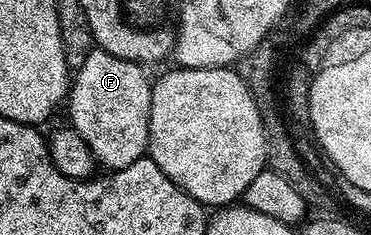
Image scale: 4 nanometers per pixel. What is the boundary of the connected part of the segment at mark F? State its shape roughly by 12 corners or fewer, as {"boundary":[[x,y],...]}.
{"boundary":[[96,47],[72,78],[70,126],[96,162],[146,154],[152,82]]}

